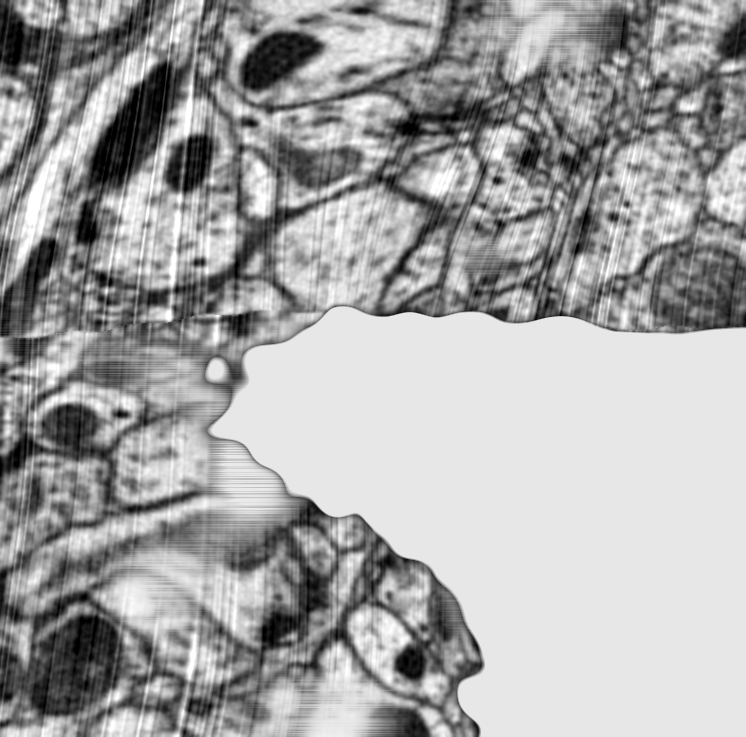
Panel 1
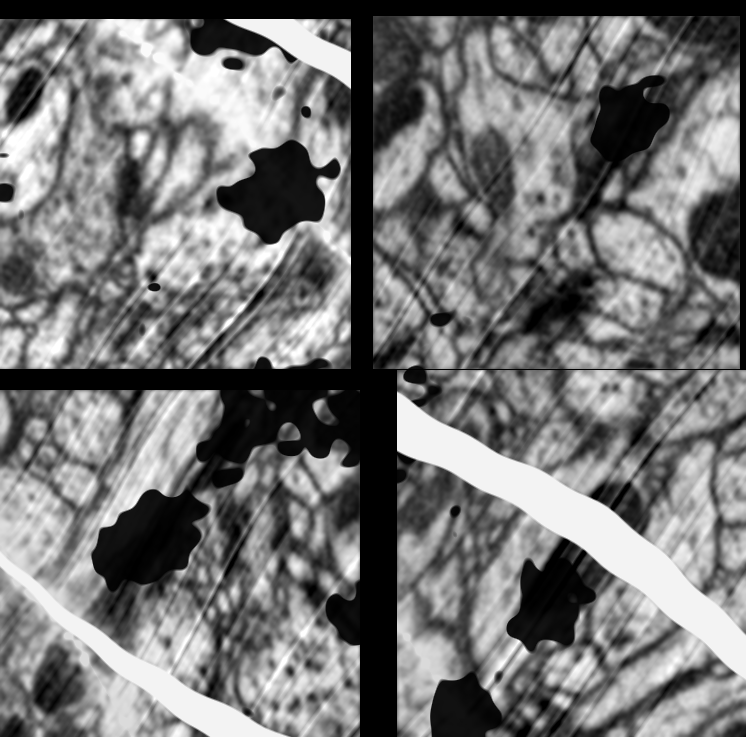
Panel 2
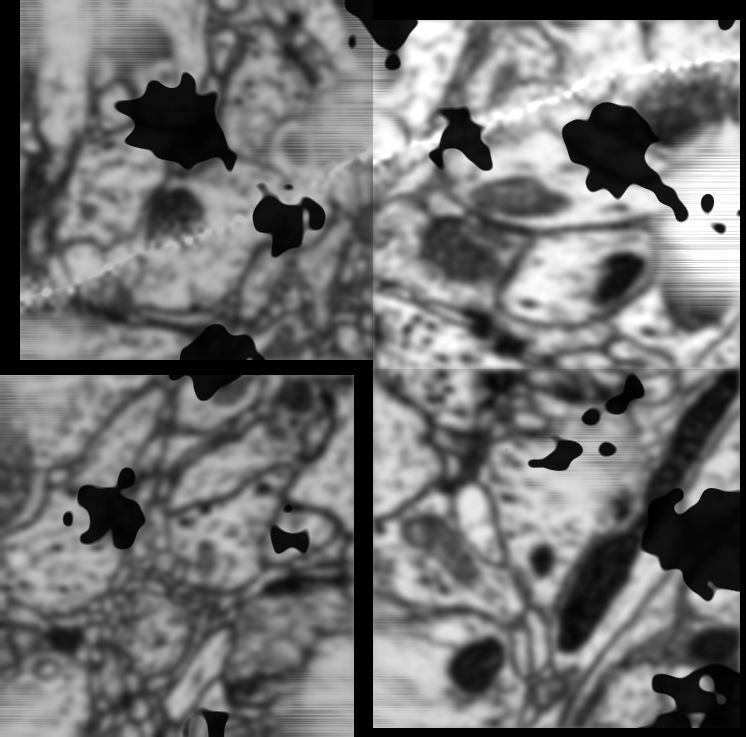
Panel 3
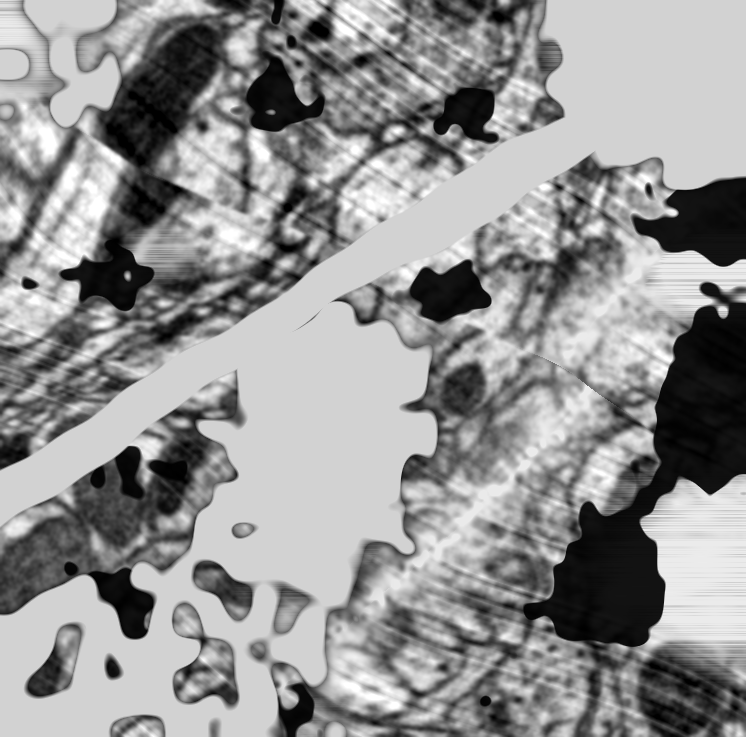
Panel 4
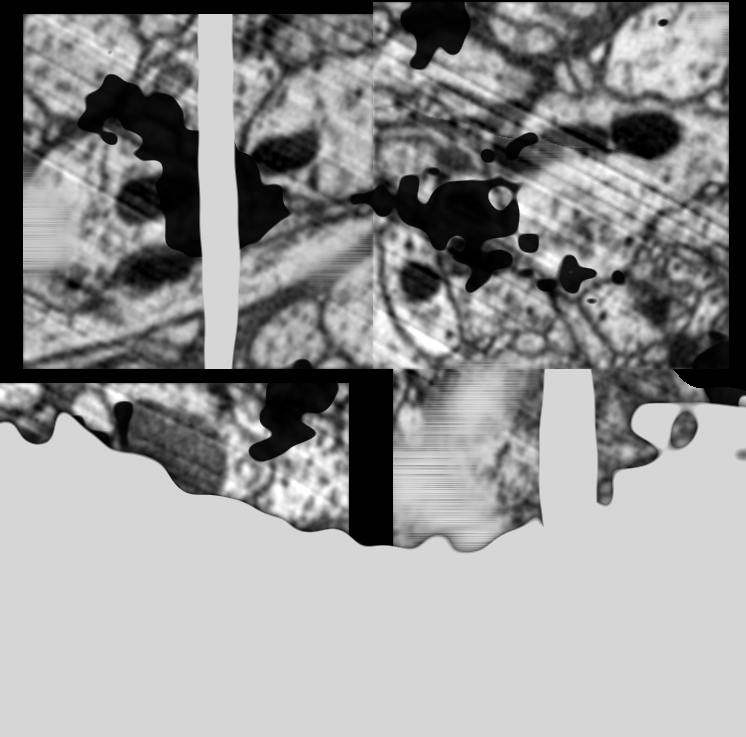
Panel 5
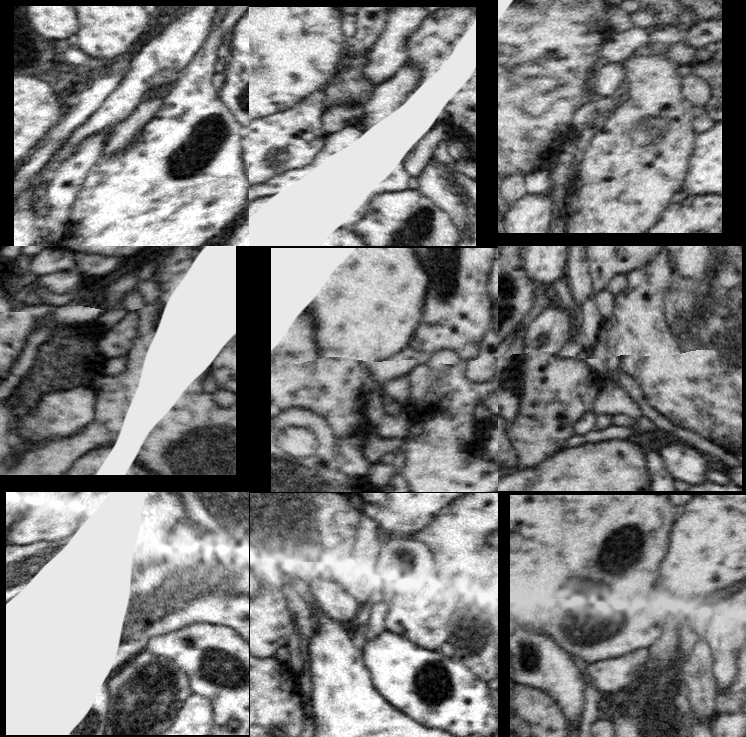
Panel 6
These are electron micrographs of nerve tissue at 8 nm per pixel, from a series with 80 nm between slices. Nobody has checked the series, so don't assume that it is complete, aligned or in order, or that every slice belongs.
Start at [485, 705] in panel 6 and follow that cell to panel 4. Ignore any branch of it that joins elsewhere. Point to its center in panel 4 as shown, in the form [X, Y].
[351, 680]

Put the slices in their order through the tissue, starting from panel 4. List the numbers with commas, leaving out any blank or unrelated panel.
4, 2, 3, 1, 5, 6

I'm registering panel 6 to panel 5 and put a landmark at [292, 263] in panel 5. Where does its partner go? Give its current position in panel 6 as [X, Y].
[174, 44]

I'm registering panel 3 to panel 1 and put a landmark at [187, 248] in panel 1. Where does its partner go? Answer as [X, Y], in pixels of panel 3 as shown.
[526, 473]

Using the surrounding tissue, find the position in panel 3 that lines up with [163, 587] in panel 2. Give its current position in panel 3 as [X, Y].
[611, 494]

